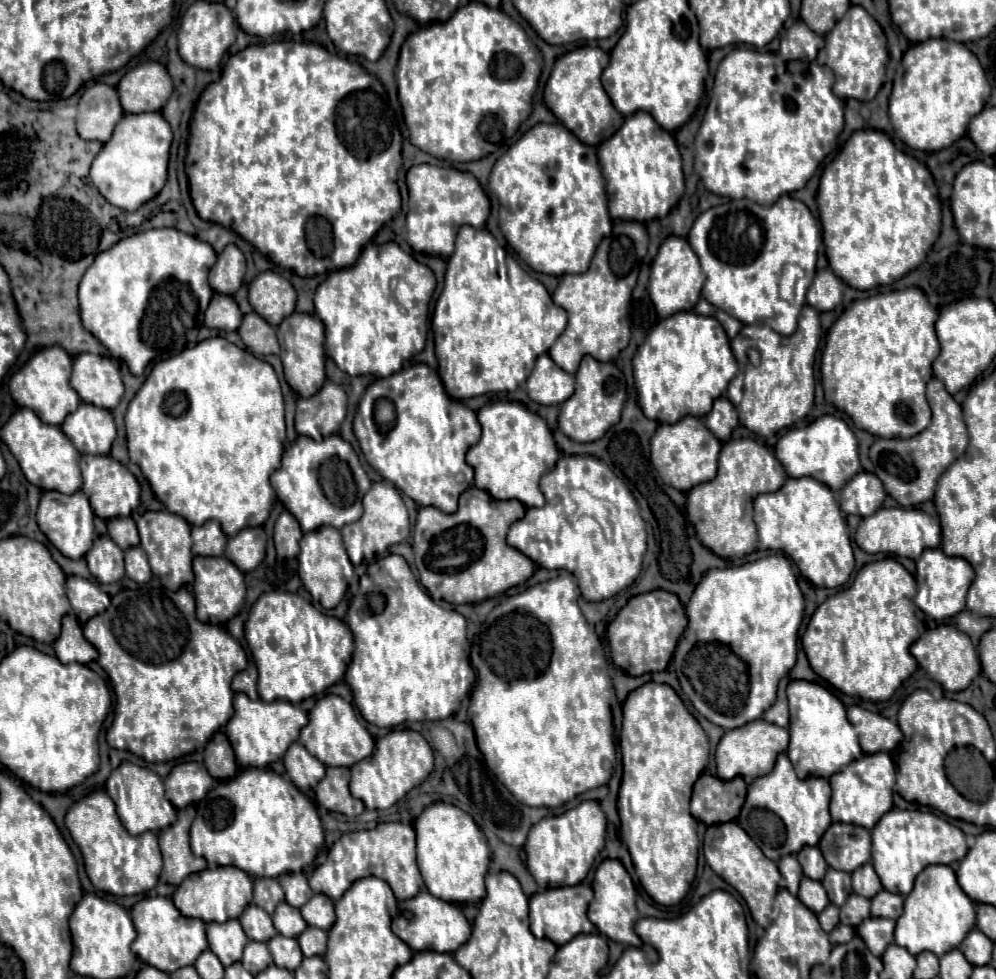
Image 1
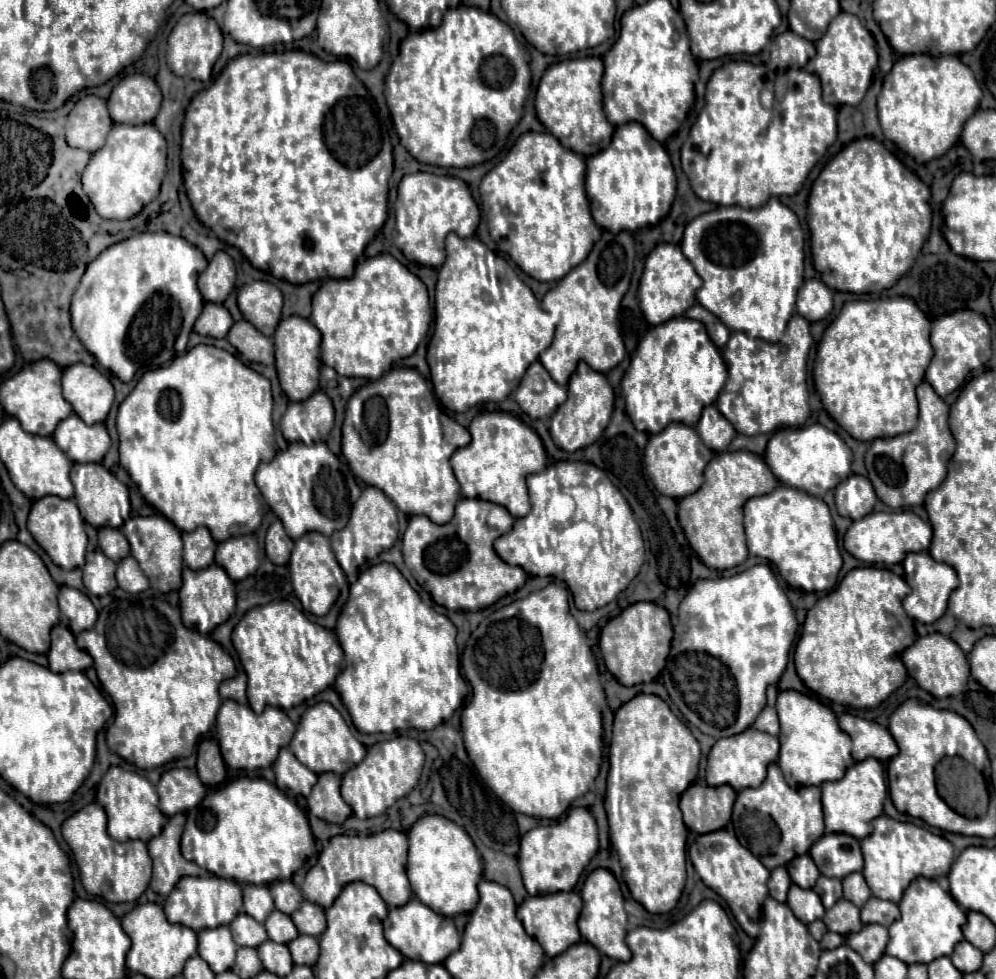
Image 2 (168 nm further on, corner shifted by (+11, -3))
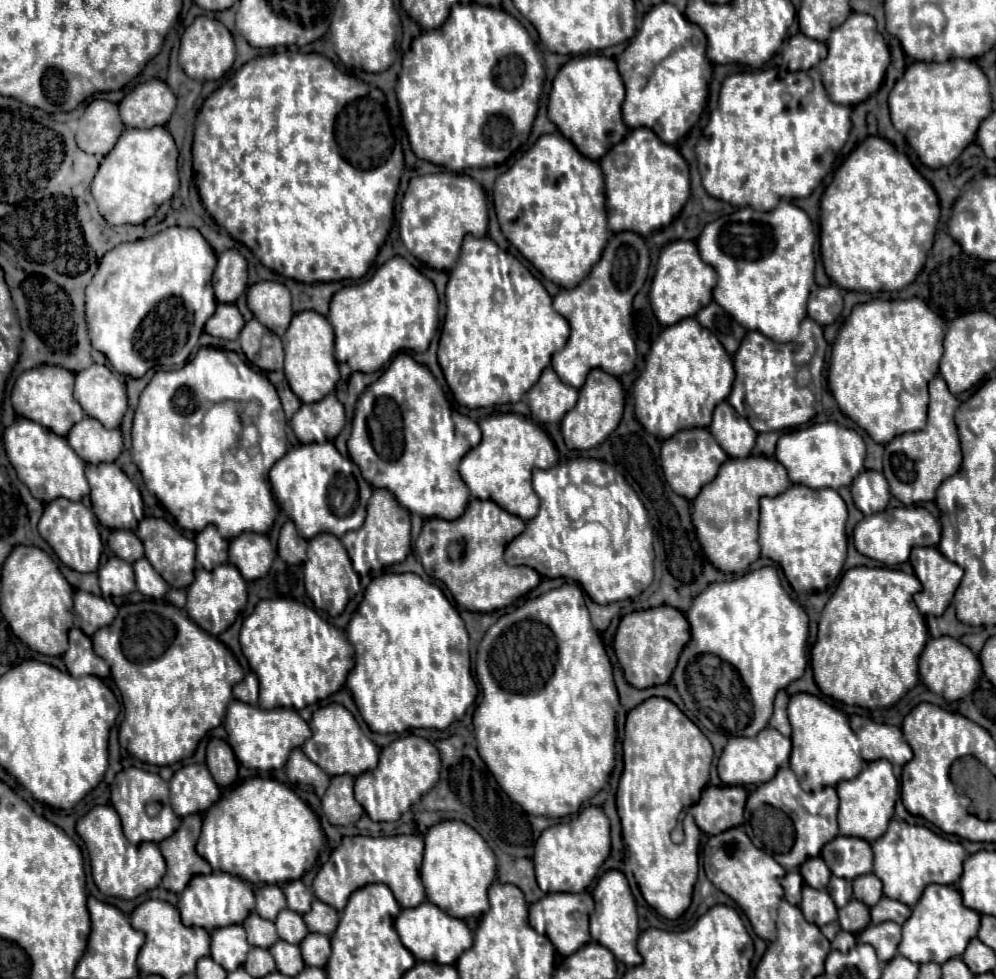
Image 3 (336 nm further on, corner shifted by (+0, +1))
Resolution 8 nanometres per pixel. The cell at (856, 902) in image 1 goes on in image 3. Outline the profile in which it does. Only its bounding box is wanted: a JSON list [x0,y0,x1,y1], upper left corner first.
[838,899,870,933]

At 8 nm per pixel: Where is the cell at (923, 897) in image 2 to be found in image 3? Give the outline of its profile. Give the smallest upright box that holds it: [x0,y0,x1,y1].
[898,885,980,963]

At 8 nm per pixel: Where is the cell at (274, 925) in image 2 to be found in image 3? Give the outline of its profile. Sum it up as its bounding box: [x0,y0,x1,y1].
[276,911,308,943]

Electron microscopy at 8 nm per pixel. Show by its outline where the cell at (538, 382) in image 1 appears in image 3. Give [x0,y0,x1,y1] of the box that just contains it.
[526,367,578,423]

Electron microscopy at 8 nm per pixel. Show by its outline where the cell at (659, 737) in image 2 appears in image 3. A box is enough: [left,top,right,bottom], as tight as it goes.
[616,697,714,919]

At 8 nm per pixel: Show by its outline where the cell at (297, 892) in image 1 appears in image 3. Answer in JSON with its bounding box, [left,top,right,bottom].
[284,881,314,913]

